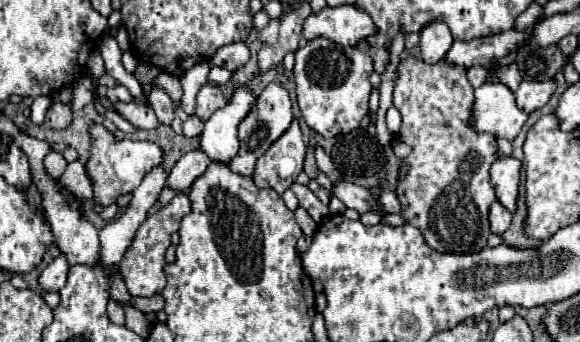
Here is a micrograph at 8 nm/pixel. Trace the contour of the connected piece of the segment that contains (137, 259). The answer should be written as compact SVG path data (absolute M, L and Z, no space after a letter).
M180 191L174 195L174 199L166 205L166 207L160 207L156 211L156 215L150 215L142 225L140 229L136 231L136 237L132 241L132 247L126 251L126 257L120 265L120 275L126 283L126 289L130 291L132 297L152 297L152 295L158 295L162 293L162 289L166 287L166 279L164 279L164 265L166 265L166 249L170 247L170 237L172 233L178 231L180 227L180 219L184 219L184 215L188 215L190 211L190 199L188 199L188 193Z

